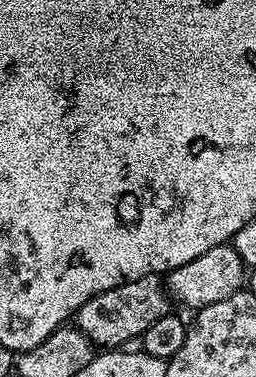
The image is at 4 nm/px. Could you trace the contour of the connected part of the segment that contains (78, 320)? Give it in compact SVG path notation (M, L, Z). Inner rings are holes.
M157 276L141 277L135 281L126 281L120 287L112 287L108 291L104 291L100 295L96 295L88 303L84 303L84 307L80 307L78 312L74 314L73 324L84 334L90 338L98 347L122 347L125 341L141 338L144 331L148 331L148 327L152 327L152 323L156 323L156 319L160 319L164 314L171 312L172 298L164 288Z

